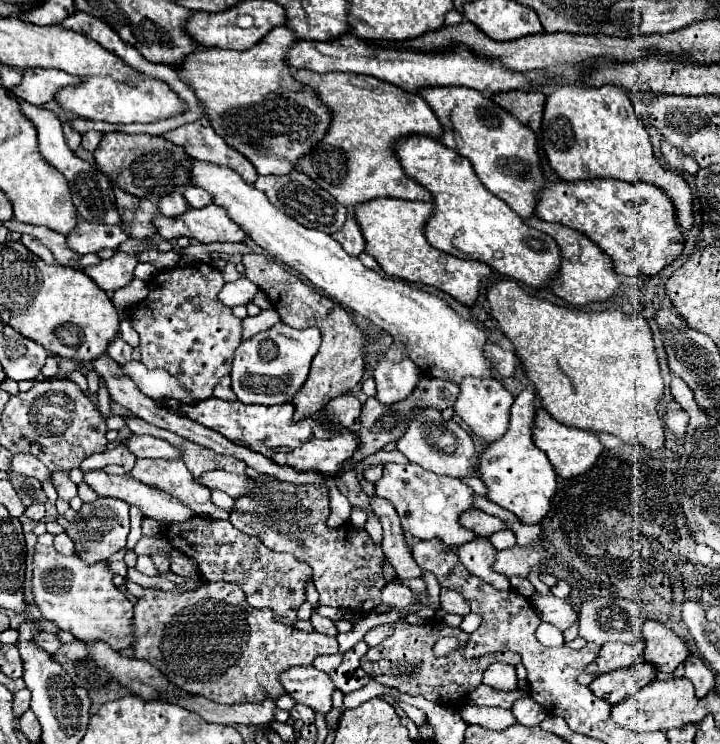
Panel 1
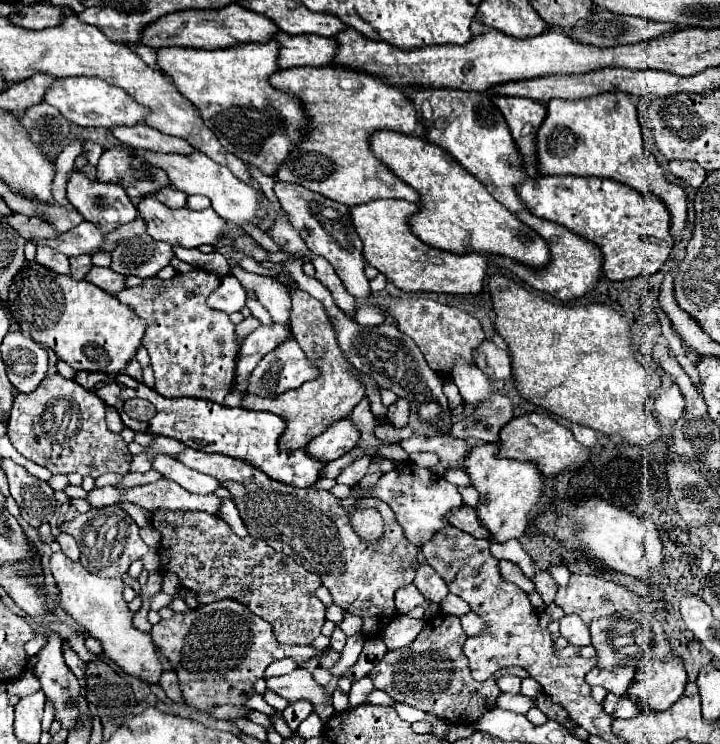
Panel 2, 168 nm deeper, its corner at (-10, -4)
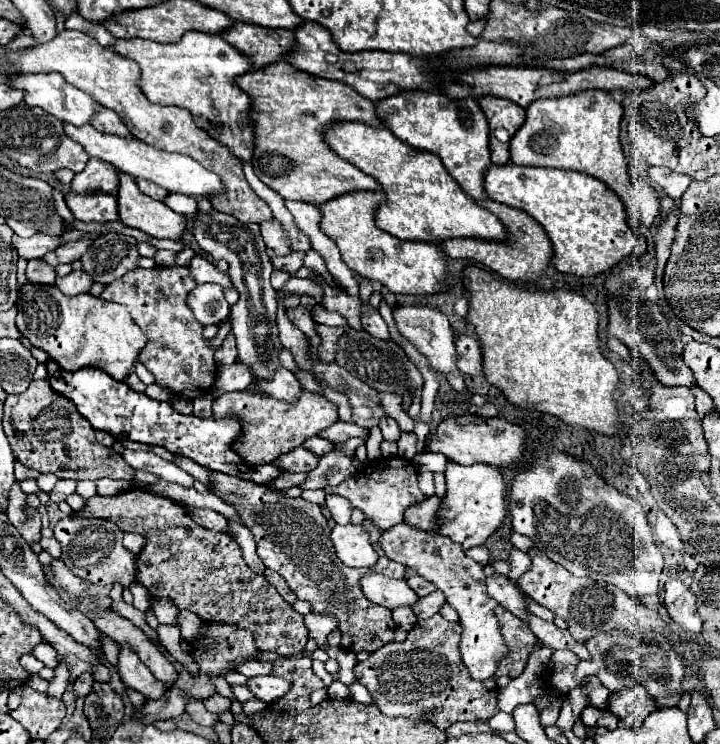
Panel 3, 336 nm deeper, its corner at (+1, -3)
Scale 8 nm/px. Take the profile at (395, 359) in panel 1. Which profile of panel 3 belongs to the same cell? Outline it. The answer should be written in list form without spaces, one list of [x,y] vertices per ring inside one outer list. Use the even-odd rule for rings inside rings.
[[[384,418],[384,420],[380,422],[380,430],[382,430],[382,434],[384,434],[384,440],[388,440],[388,442],[398,442],[398,438],[400,438],[400,428],[398,428],[396,420]]]

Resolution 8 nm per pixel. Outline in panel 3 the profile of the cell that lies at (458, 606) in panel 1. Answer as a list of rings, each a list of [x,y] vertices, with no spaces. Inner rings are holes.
[[[436,590],[436,592],[428,594],[428,596],[418,598],[418,600],[412,604],[412,612],[416,614],[418,620],[428,620],[430,616],[434,616],[434,614],[440,610],[440,606],[442,606],[444,602],[446,602],[444,594],[442,594],[440,590]]]

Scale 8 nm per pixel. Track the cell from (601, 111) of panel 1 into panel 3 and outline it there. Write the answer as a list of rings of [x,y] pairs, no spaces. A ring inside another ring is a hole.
[[[584,90],[570,96],[536,100],[526,108],[526,122],[510,140],[510,162],[590,174],[622,198],[630,226],[652,226],[660,210],[658,192],[644,180],[630,178],[620,146],[620,118],[622,106],[604,90]]]

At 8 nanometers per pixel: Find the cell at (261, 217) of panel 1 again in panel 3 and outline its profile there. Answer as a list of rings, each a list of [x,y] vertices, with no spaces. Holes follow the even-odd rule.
[[[64,124],[64,130],[66,134],[80,142],[84,146],[84,150],[92,156],[92,158],[100,158],[108,164],[112,164],[114,168],[130,174],[132,178],[146,178],[146,180],[152,180],[156,182],[158,186],[166,188],[168,192],[176,192],[176,194],[186,194],[186,196],[202,196],[202,198],[208,198],[208,196],[214,196],[218,192],[224,190],[224,184],[220,182],[220,178],[206,170],[204,166],[200,166],[196,160],[192,160],[190,156],[184,156],[184,154],[174,154],[174,152],[164,152],[164,150],[158,150],[158,148],[152,148],[136,138],[122,138],[122,136],[114,136],[114,134],[106,134],[106,132],[100,132],[96,130],[94,126],[90,124],[84,124],[84,126],[72,126],[72,124]]]

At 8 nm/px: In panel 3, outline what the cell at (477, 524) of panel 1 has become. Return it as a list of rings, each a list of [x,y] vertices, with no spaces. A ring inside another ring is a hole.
[[[430,496],[424,498],[424,502],[420,502],[420,506],[410,506],[410,510],[404,514],[404,522],[408,526],[414,526],[418,530],[432,530],[436,524],[436,512],[440,508],[440,498],[438,496]]]

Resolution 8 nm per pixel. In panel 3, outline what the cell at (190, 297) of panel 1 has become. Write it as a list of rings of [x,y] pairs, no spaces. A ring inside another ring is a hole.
[[[154,266],[150,270],[130,270],[124,274],[124,278],[110,282],[100,294],[102,300],[124,304],[132,320],[146,332],[148,344],[140,352],[138,360],[154,374],[156,384],[186,400],[198,398],[210,390],[216,376],[214,350],[208,348],[208,340],[202,336],[204,326],[196,322],[192,310],[186,306],[186,296],[194,286],[196,282],[192,280],[186,266]]]

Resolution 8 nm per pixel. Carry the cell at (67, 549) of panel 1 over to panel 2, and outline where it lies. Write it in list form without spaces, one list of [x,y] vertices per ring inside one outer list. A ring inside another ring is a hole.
[[[59,533],[55,541],[61,545],[61,551],[63,551],[69,559],[73,559],[73,561],[79,559],[79,547],[77,547],[77,543],[75,543],[75,539],[73,539],[71,535],[67,535],[67,533]]]

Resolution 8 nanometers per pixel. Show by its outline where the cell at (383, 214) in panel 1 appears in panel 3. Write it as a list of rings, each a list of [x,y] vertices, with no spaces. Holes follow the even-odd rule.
[[[348,192],[318,204],[322,212],[320,228],[328,232],[340,250],[346,266],[362,278],[376,280],[394,294],[434,294],[446,290],[446,256],[430,242],[400,240],[374,224],[374,212],[384,202],[384,192]]]

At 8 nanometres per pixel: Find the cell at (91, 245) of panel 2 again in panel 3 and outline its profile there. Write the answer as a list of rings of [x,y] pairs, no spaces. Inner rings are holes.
[[[34,234],[32,238],[14,236],[12,246],[20,258],[32,260],[32,258],[42,258],[50,250],[56,250],[60,246],[60,240],[62,238],[58,238],[58,236],[54,238],[54,236],[46,236],[46,234]]]

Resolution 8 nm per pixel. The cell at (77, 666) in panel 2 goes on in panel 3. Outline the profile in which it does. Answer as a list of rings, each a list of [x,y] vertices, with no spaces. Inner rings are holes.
[[[82,674],[82,676],[78,676],[78,680],[74,682],[74,692],[76,692],[76,696],[88,696],[90,690],[92,690],[92,682],[94,682],[94,676],[92,676],[92,674]]]

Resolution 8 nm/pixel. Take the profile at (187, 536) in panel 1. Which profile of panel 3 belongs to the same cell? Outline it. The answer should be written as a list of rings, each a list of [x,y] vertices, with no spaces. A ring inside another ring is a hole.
[[[128,490],[116,496],[92,496],[86,500],[84,510],[76,512],[76,516],[94,516],[116,522],[122,532],[142,534],[146,538],[144,548],[136,558],[136,580],[142,584],[152,598],[170,598],[178,610],[190,610],[200,616],[200,620],[210,622],[228,622],[242,626],[252,632],[258,650],[276,652],[280,656],[292,656],[304,650],[308,642],[308,630],[304,626],[304,618],[292,610],[292,606],[276,592],[272,584],[264,576],[254,574],[242,560],[242,550],[238,542],[230,534],[216,534],[202,526],[198,526],[186,512],[184,506],[172,502],[170,498],[156,496],[144,490]]]

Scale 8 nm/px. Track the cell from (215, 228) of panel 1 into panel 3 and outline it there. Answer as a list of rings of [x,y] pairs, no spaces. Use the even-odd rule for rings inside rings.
[[[118,172],[120,186],[118,186],[118,214],[120,220],[130,226],[138,228],[154,238],[172,238],[180,240],[184,234],[184,218],[176,212],[172,212],[164,202],[152,200],[146,194],[142,194],[134,182],[132,176]]]

